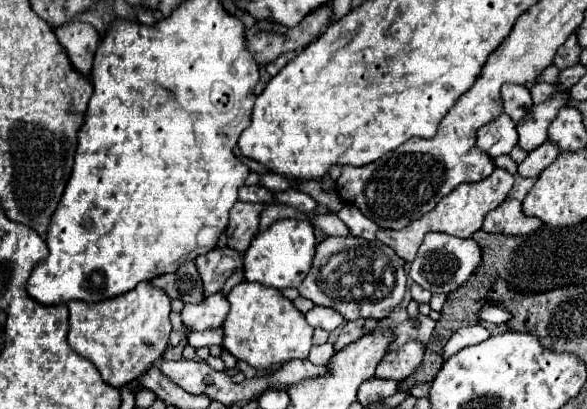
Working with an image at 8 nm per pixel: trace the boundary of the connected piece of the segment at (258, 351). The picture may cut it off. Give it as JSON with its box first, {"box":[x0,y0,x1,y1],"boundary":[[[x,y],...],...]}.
{"box":[223,280,313,370],"boundary":[[[243,280],[227,294],[227,300],[231,310],[223,322],[223,348],[233,352],[237,360],[245,360],[253,368],[263,370],[309,354],[313,346],[313,328],[305,322],[305,316],[293,306],[293,302],[281,294],[281,290]]]}

